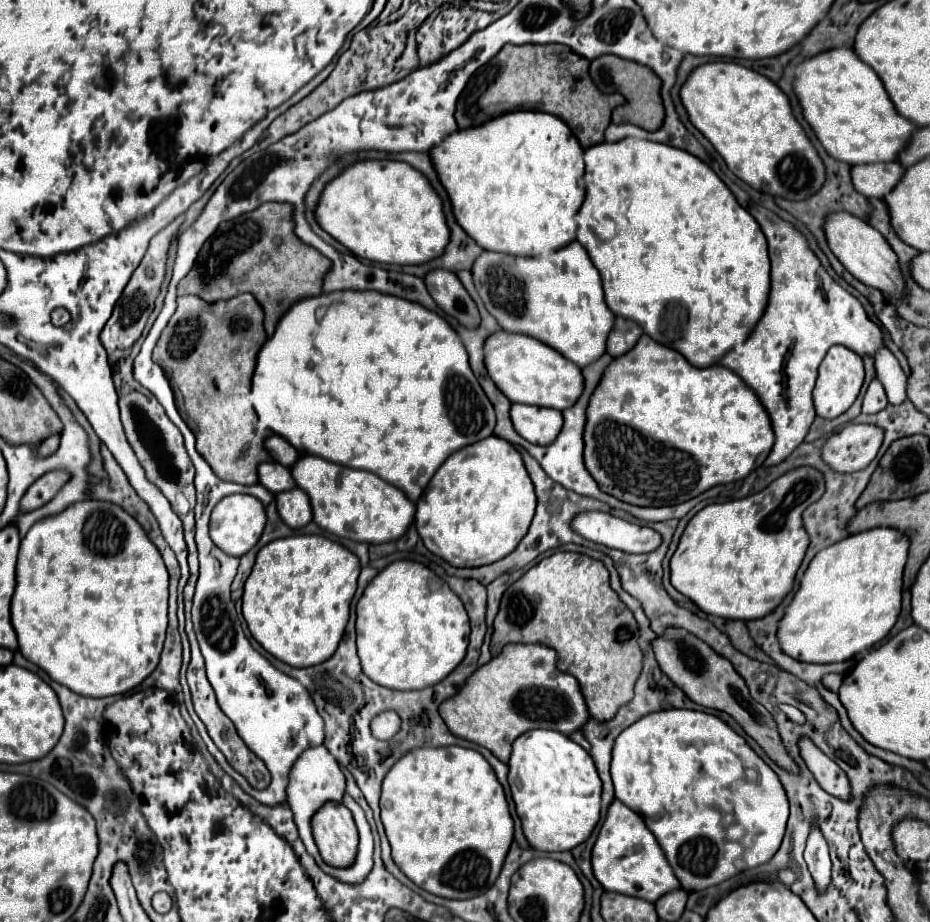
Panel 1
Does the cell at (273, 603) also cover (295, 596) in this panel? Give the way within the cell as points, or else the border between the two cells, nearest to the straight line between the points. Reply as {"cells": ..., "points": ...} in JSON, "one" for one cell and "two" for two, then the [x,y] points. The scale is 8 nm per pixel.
{"cells":"one","points":[[284,599]]}

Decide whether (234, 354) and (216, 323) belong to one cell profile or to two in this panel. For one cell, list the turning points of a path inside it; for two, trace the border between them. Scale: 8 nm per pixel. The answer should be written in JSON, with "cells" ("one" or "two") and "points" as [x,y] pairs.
{"cells":"one","points":[[227,339]]}

